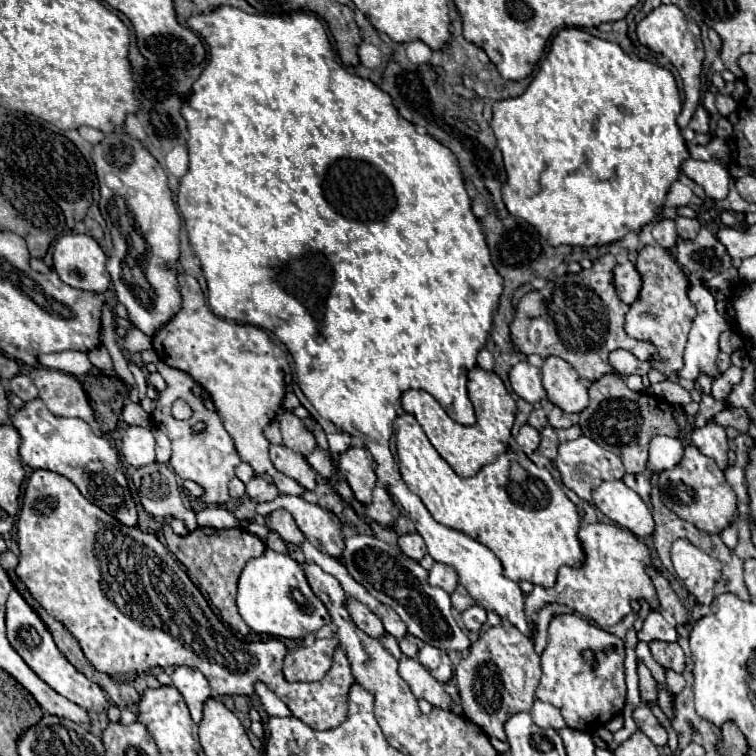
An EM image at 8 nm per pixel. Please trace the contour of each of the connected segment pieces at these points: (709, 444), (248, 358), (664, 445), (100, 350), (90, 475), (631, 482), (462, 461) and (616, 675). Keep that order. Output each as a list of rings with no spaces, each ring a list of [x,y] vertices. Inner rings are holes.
[[[707,421],[705,427],[695,429],[693,431],[693,445],[707,457],[715,459],[715,463],[721,469],[729,467],[729,459],[727,459],[727,435],[725,429],[713,421]]]
[[[179,275],[177,279],[181,287],[183,307],[153,337],[153,347],[159,359],[171,367],[189,373],[209,393],[225,425],[225,431],[233,437],[241,461],[249,463],[257,475],[261,475],[261,471],[269,473],[281,493],[301,495],[303,487],[299,487],[299,483],[287,479],[273,467],[271,459],[267,457],[269,441],[263,435],[265,425],[275,419],[275,411],[281,407],[285,395],[285,351],[275,345],[261,327],[225,321],[223,317],[213,315],[195,277]]]
[[[657,435],[649,447],[649,469],[653,473],[661,473],[665,469],[673,469],[677,461],[681,461],[681,443],[679,439]]]
[[[101,345],[101,347],[97,347],[97,349],[93,349],[91,353],[89,353],[89,359],[91,359],[91,363],[97,367],[97,369],[101,369],[101,371],[105,371],[105,373],[113,373],[113,361],[111,361],[111,357],[109,357],[109,353],[107,353],[107,349]]]
[[[31,399],[21,409],[11,413],[11,423],[21,435],[19,455],[25,465],[67,477],[77,485],[85,499],[101,507],[105,513],[113,515],[123,525],[137,525],[137,509],[127,479],[119,469],[119,453],[109,445],[107,439],[97,437],[87,421],[57,417],[41,399]]]
[[[639,473],[639,475],[625,475],[623,477],[625,485],[629,485],[649,507],[651,507],[651,483],[649,483],[649,477],[645,473]]]
[[[473,367],[469,371],[467,391],[469,391],[469,399],[473,403],[476,414],[476,423],[471,425],[471,427],[455,423],[427,391],[411,389],[401,399],[403,401],[403,409],[407,413],[411,413],[419,421],[419,425],[423,427],[423,431],[429,437],[431,445],[451,465],[451,469],[457,475],[461,475],[461,477],[475,475],[483,465],[493,463],[508,448],[509,439],[511,439],[511,429],[515,421],[515,413],[517,413],[516,401],[513,401],[513,397],[505,389],[503,381],[499,379],[499,375],[493,373],[493,371],[483,371],[481,367]]]
[[[555,615],[549,623],[549,641],[547,641],[547,647],[541,655],[543,675],[541,675],[541,681],[535,689],[535,699],[557,707],[561,711],[567,727],[577,729],[577,731],[585,731],[585,733],[593,733],[623,711],[623,705],[625,705],[625,667],[623,667],[623,661],[625,661],[625,643],[619,637],[591,625],[583,617]],[[585,649],[595,653],[597,665],[589,665],[581,657],[581,653],[585,653]]]

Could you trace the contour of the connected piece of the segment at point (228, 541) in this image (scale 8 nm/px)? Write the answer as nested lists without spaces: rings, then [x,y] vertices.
[[[169,525],[163,527],[163,535],[167,539],[169,551],[187,567],[187,573],[191,575],[193,581],[199,583],[199,587],[209,595],[213,607],[219,611],[221,619],[239,631],[241,635],[249,633],[249,627],[243,623],[241,615],[237,613],[235,607],[235,593],[237,593],[237,579],[245,567],[245,563],[253,557],[259,557],[265,551],[263,541],[239,527],[233,529],[211,529],[211,527],[197,527],[185,537],[179,537],[171,531]]]

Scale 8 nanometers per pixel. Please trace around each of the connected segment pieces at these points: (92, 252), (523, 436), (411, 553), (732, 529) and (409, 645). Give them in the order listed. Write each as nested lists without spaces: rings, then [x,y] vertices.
[[[71,233],[71,235],[59,237],[57,243],[55,243],[53,269],[59,273],[61,281],[65,281],[67,285],[71,285],[75,289],[103,293],[109,287],[109,273],[105,269],[105,263],[107,263],[107,255],[99,247],[99,243],[89,235]]]
[[[523,425],[521,431],[519,431],[519,435],[517,435],[515,439],[517,439],[517,443],[521,445],[521,449],[523,449],[527,455],[531,455],[531,453],[539,447],[541,433],[539,433],[537,429],[533,429],[531,425]]]
[[[419,533],[401,535],[401,537],[399,537],[399,547],[401,547],[401,551],[403,551],[407,557],[411,557],[411,559],[415,559],[415,561],[421,561],[423,555],[427,553],[425,541],[423,541],[423,537],[421,537]]]
[[[734,524],[726,527],[720,534],[721,539],[729,549],[733,550],[738,542],[738,531]]]
[[[407,633],[407,635],[399,641],[399,647],[401,647],[403,655],[407,655],[407,657],[417,657],[417,651],[419,651],[419,639]]]

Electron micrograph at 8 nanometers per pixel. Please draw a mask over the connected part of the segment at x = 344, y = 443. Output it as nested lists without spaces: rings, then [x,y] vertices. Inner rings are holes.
[[[329,433],[327,439],[329,439],[329,447],[331,447],[333,455],[339,455],[347,447],[351,447],[351,437],[347,433]]]

